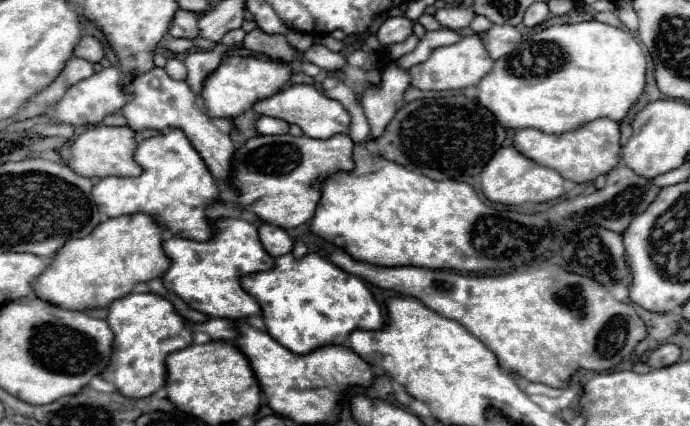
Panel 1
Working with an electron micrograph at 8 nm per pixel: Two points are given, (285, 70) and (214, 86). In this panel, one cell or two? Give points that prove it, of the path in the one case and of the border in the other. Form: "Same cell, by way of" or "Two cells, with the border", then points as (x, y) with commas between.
Same cell, by way of (260, 82), (219, 81)

